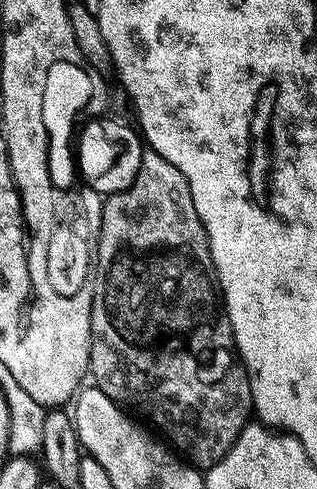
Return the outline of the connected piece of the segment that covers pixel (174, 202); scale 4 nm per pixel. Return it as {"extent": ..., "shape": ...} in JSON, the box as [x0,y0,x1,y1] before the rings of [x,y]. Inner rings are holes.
{"extent":[88,151,254,471],"shape":[[[151,151],[145,152],[141,169],[130,187],[121,193],[109,196],[103,202],[101,231],[96,244],[94,284],[92,286],[92,346],[90,347],[88,368],[91,380],[96,380],[93,381],[95,388],[104,392],[115,405],[119,405],[133,414],[141,413],[145,417],[145,419],[143,418],[145,422],[153,421],[165,433],[163,436],[201,471],[212,469],[214,463],[218,463],[227,455],[230,447],[236,442],[238,435],[244,430],[244,426],[249,424],[254,413],[248,373],[244,370],[244,362],[240,360],[236,352],[232,324],[227,311],[224,310],[224,294],[220,291],[220,281],[216,278],[216,268],[212,265],[212,256],[208,250],[208,236],[198,219],[198,211],[194,211],[194,199],[190,195],[188,180],[182,171],[178,171],[178,167],[174,167],[174,163],[162,159],[162,155]],[[164,239],[192,239],[192,258],[186,257],[186,255],[181,258],[168,258],[168,249],[165,250],[164,258],[159,257],[161,252],[158,250],[158,245]]]}

